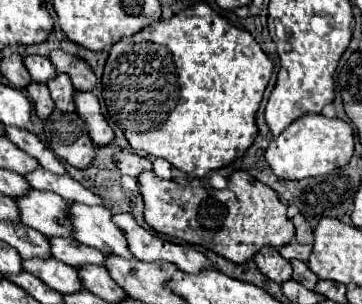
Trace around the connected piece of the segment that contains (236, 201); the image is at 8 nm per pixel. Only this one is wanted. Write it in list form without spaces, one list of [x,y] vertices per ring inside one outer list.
[[[152,171],[138,175],[138,187],[144,199],[144,219],[152,229],[192,245],[202,245],[234,263],[252,259],[264,245],[282,247],[294,241],[294,225],[286,215],[286,205],[274,189],[246,171],[234,171],[228,177],[226,189],[200,191],[200,195],[188,193],[188,185],[160,179]]]

